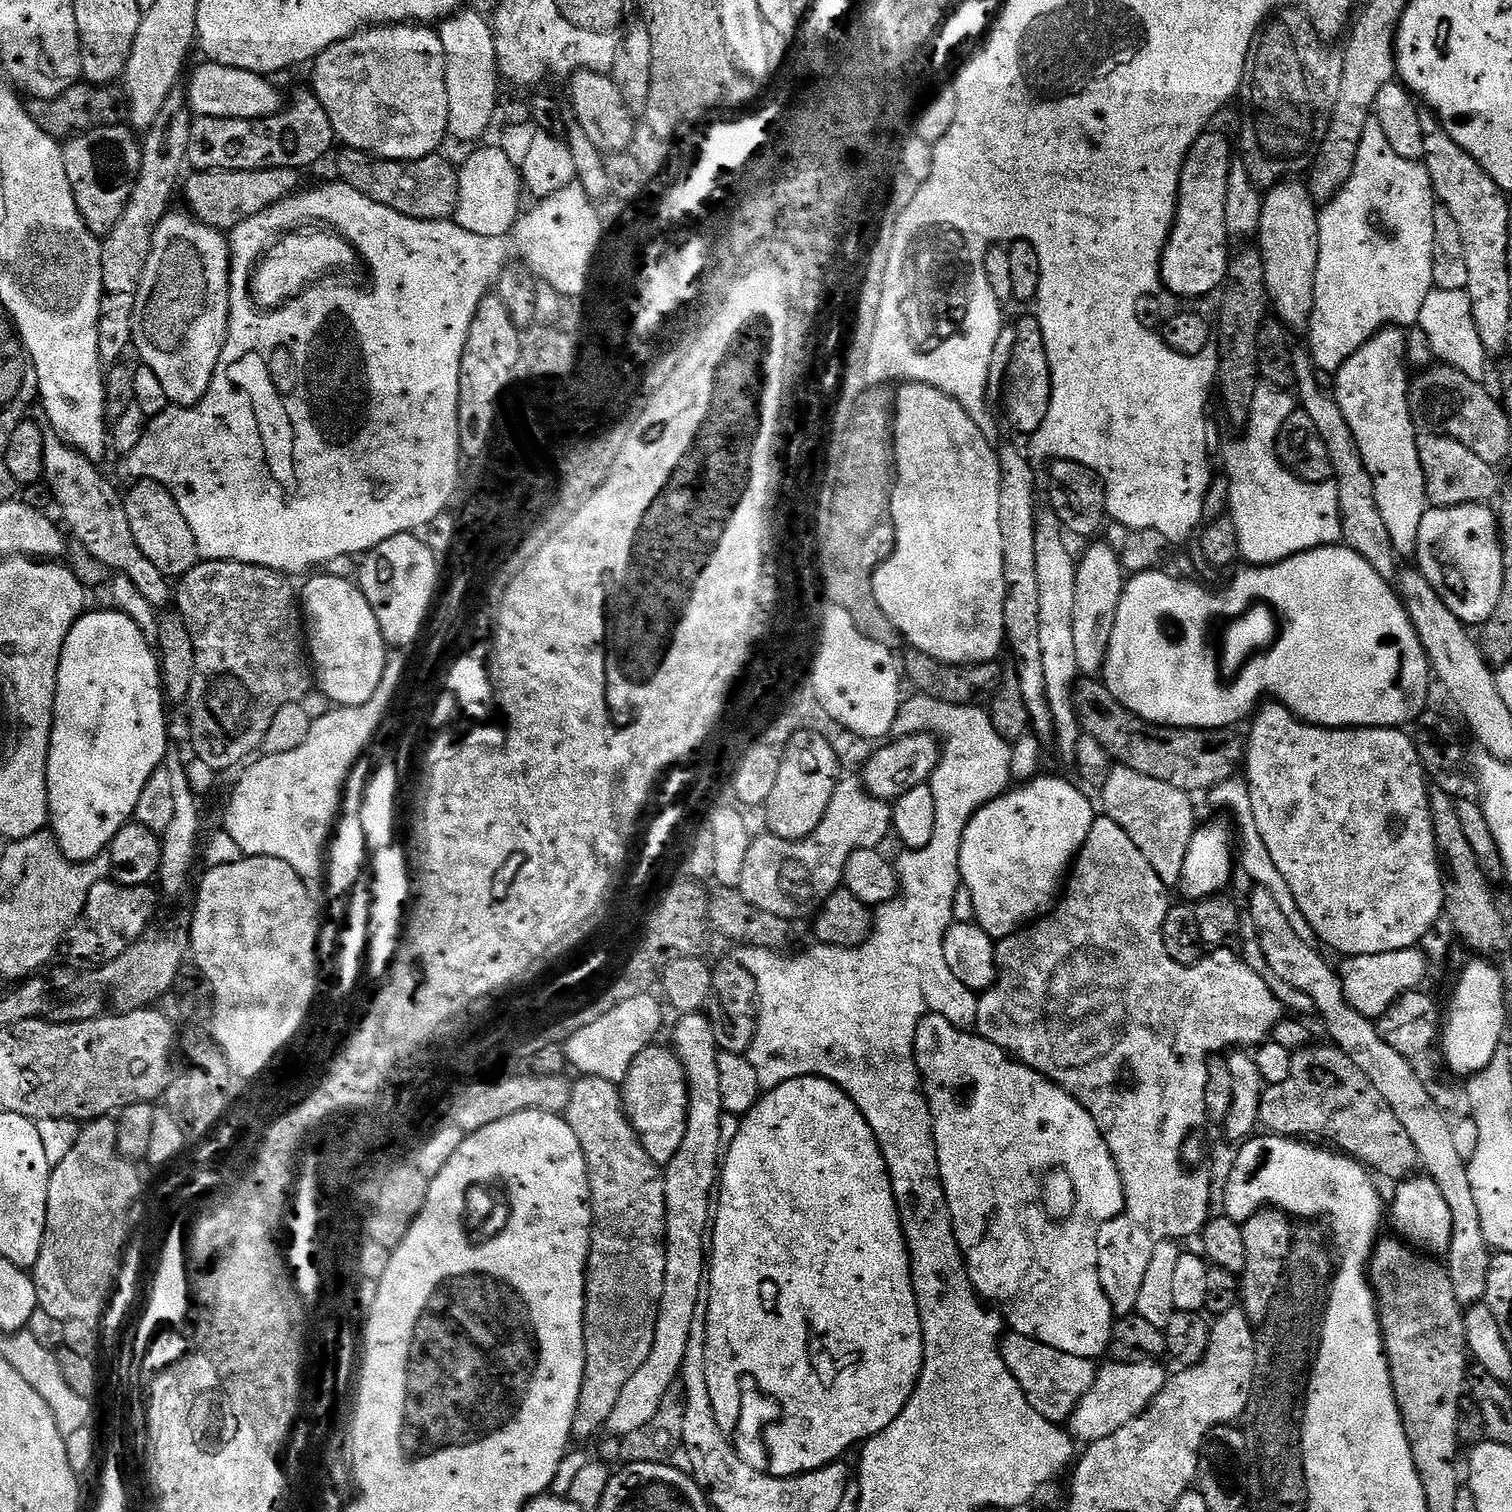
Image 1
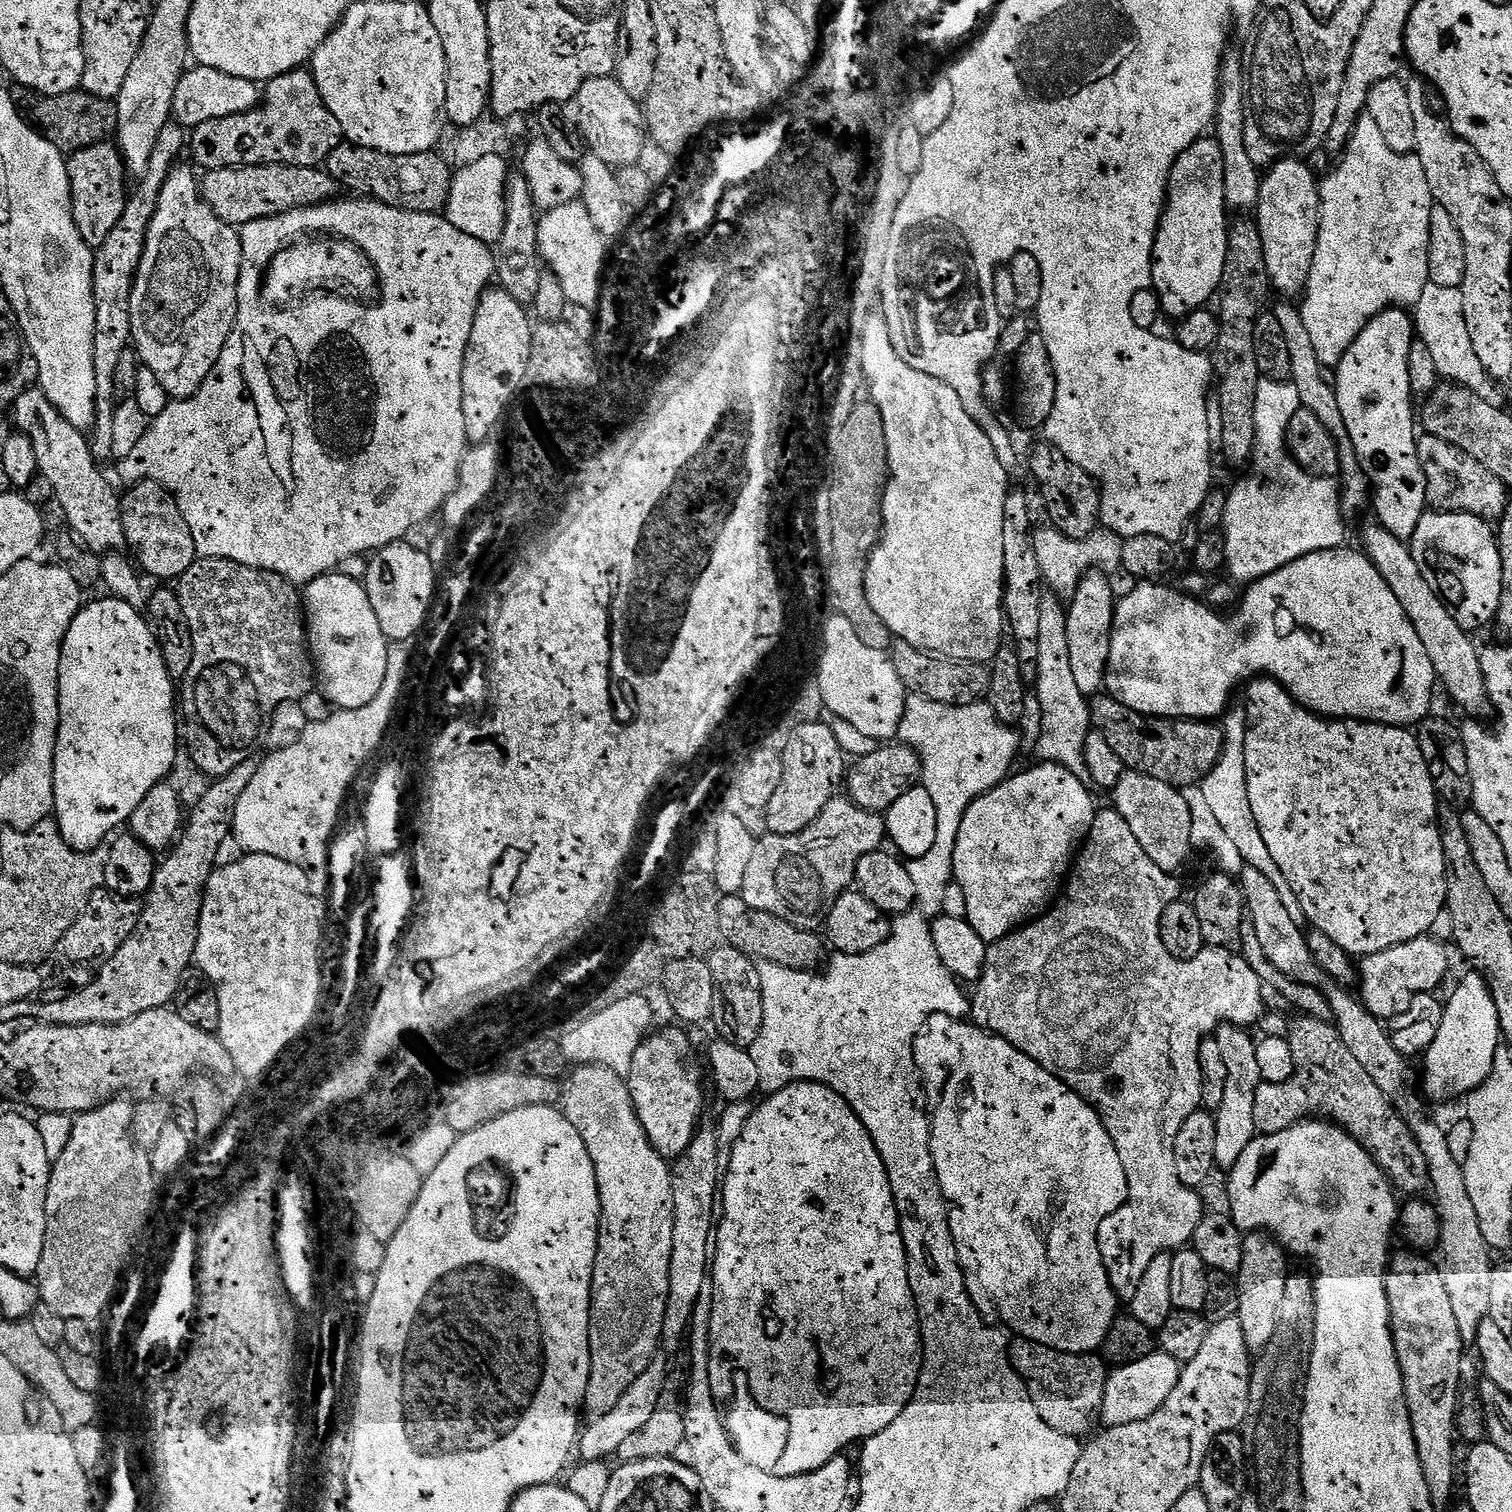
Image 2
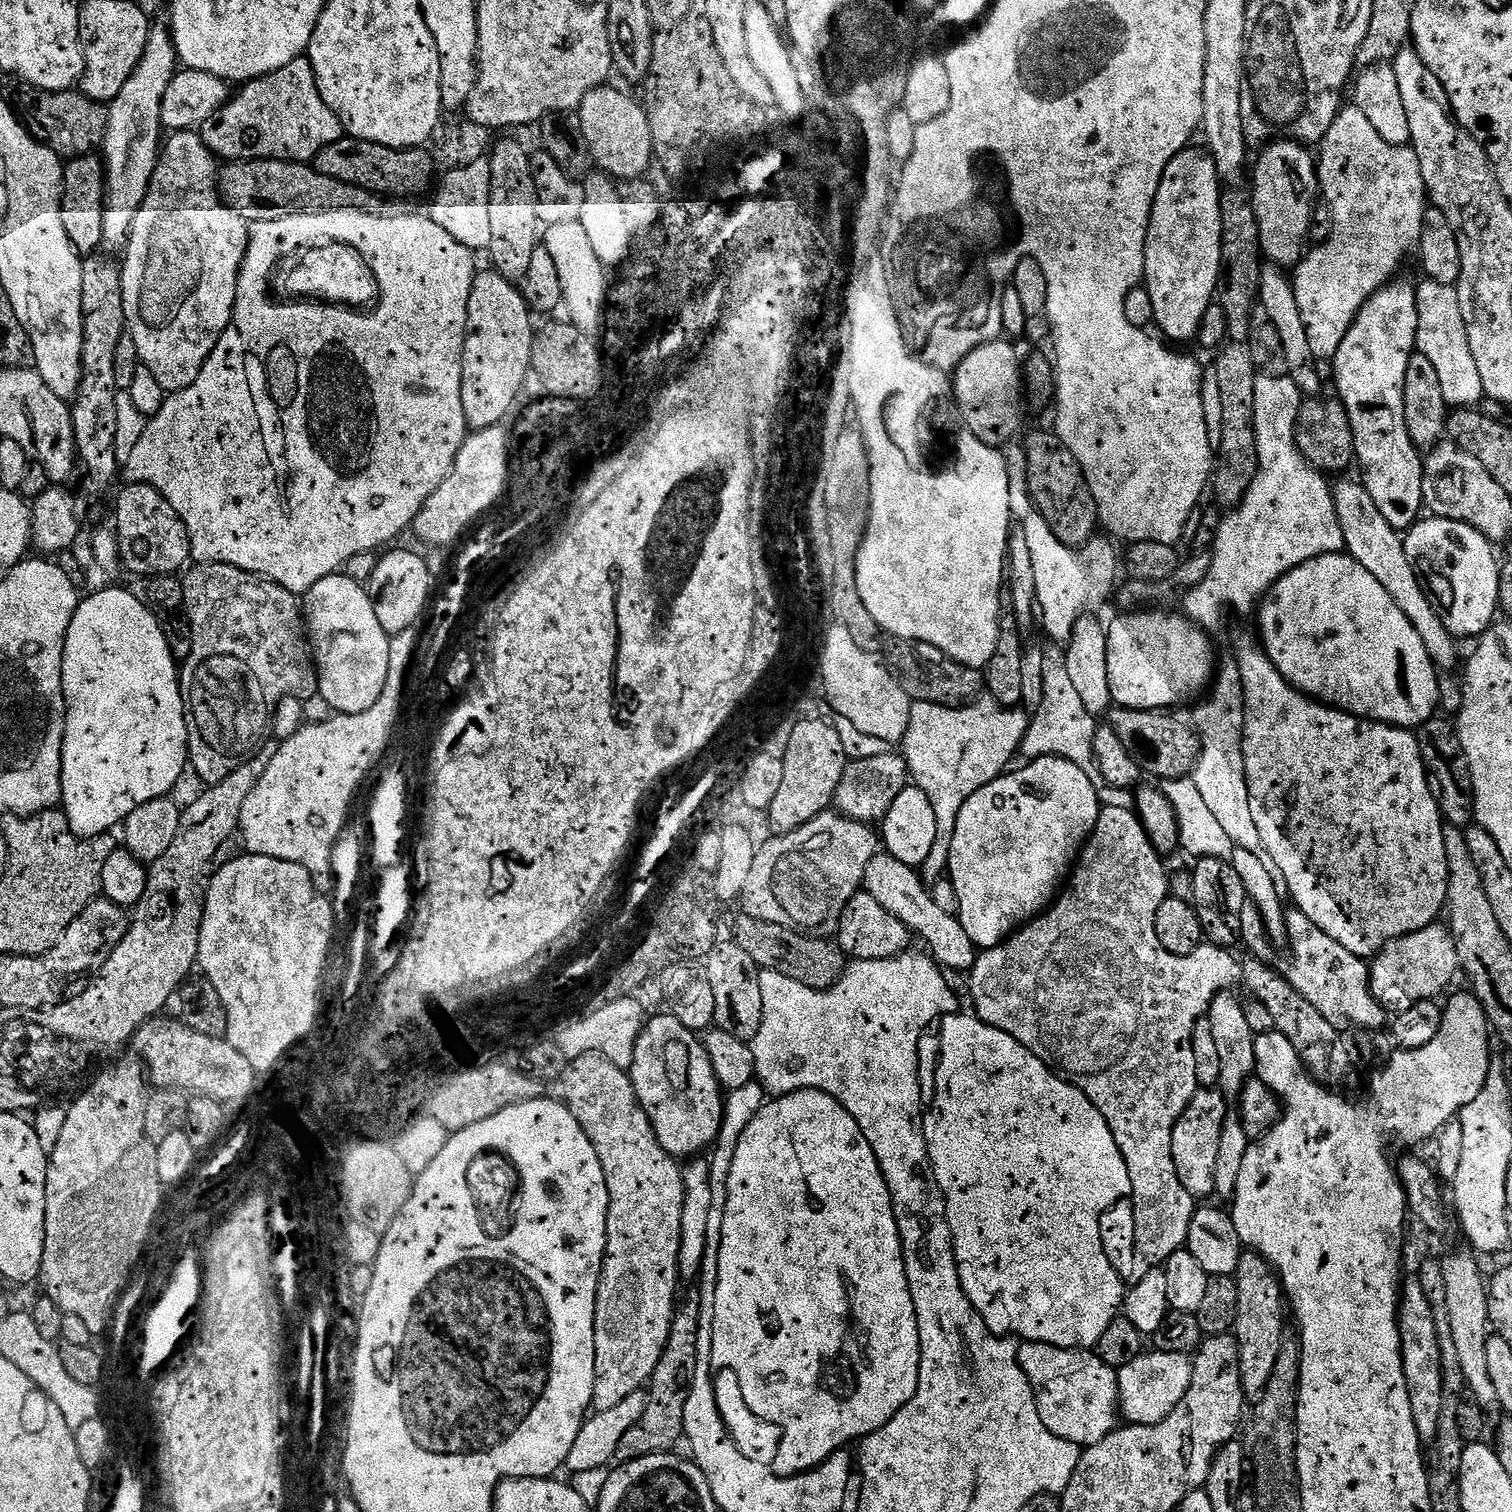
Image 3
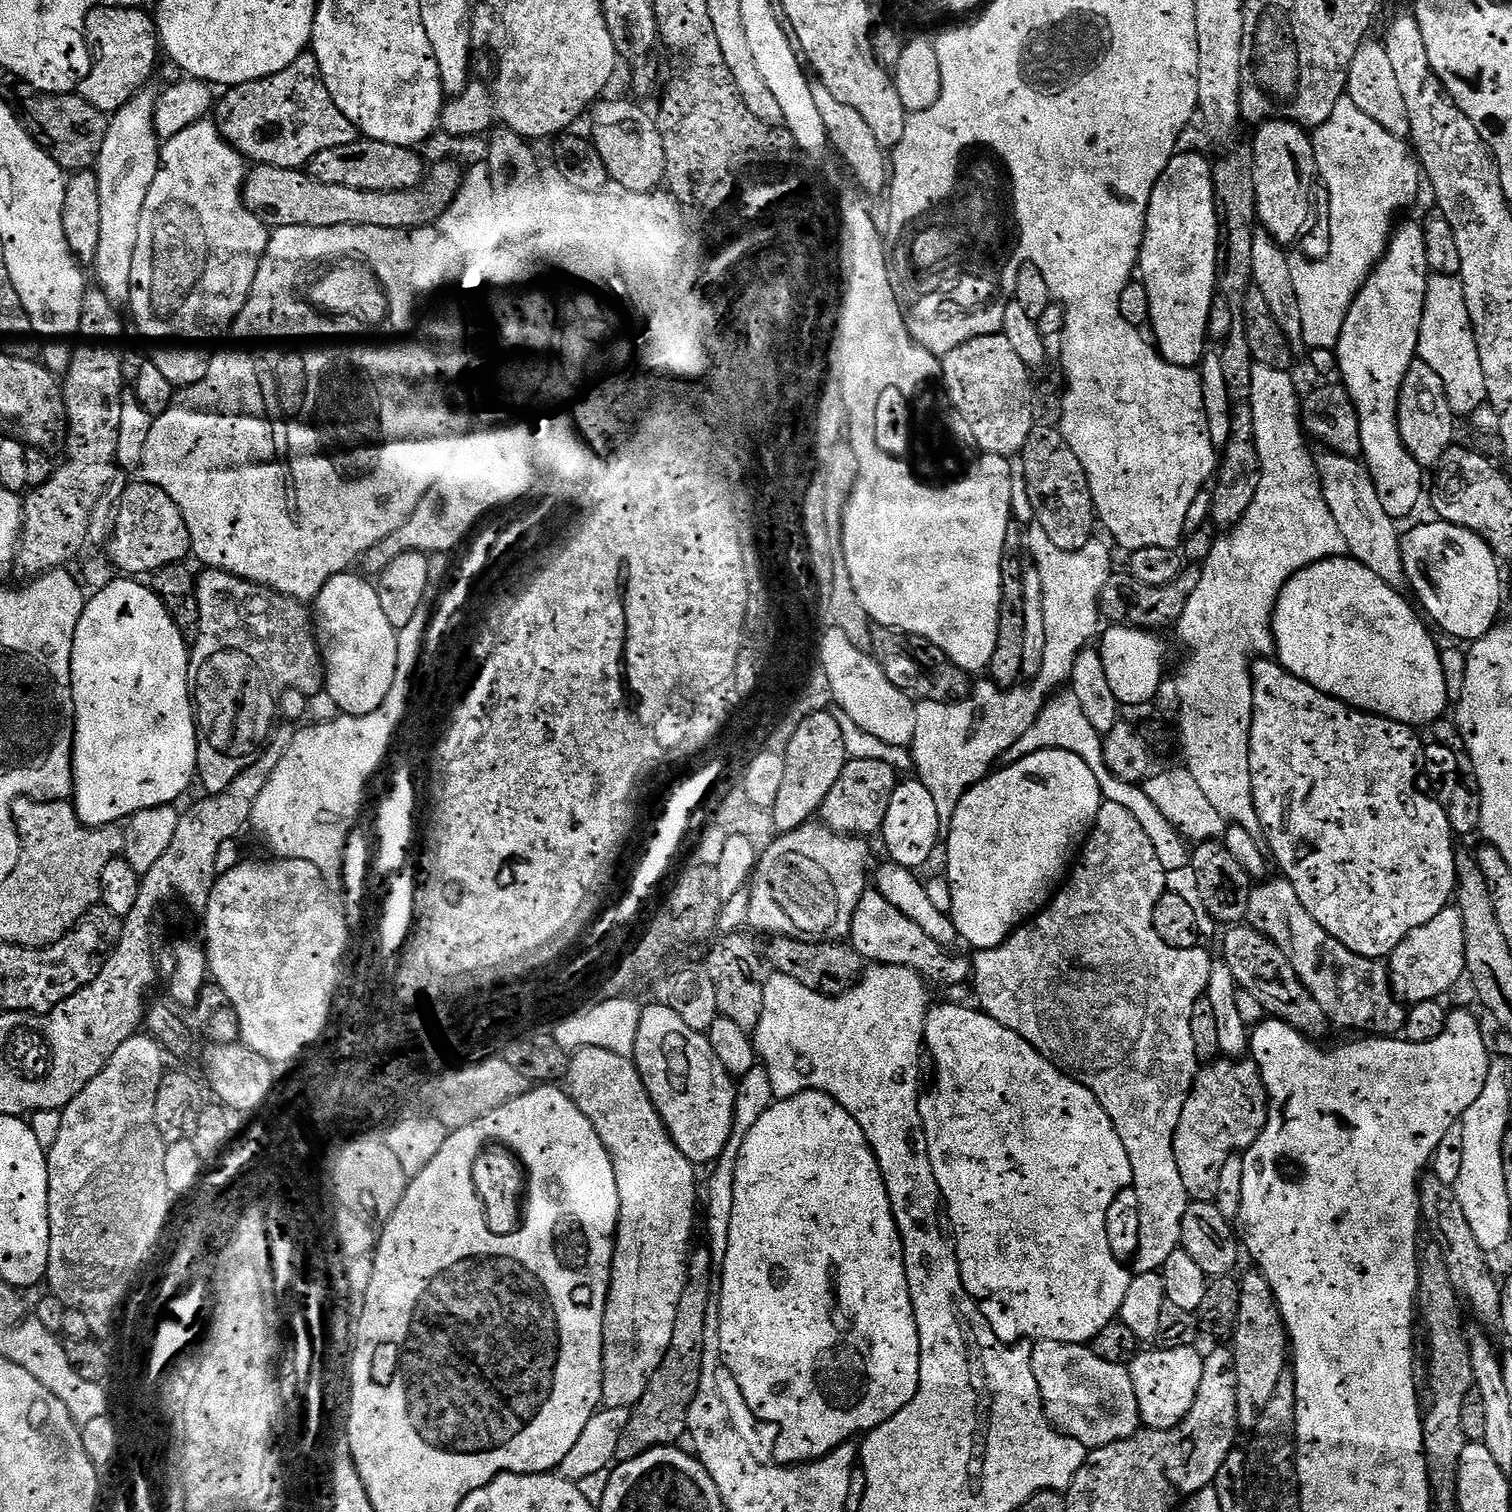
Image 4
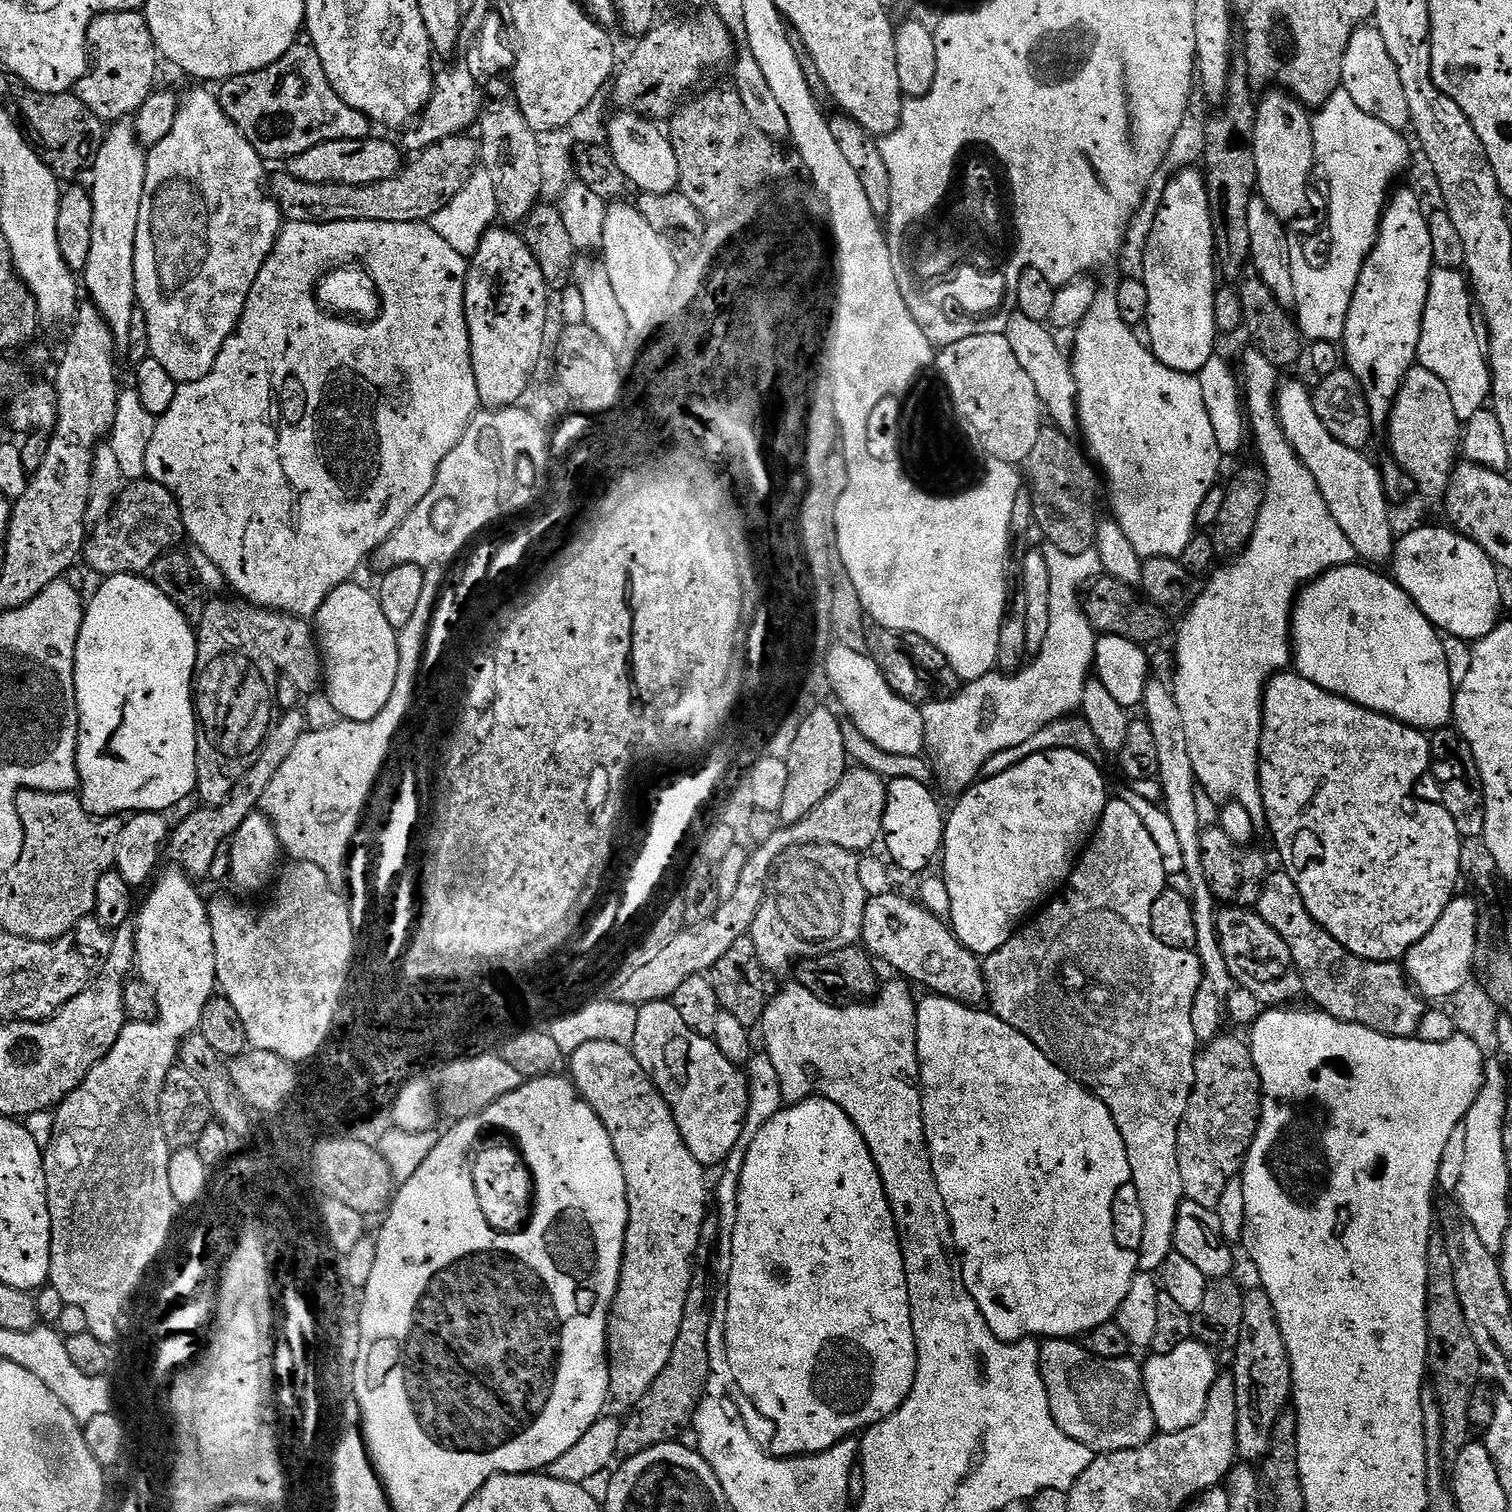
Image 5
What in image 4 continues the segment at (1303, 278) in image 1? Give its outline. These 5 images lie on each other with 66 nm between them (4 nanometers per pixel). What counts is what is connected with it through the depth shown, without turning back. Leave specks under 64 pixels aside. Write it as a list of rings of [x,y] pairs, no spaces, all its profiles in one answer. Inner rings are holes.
[[[1283,118],[1264,121],[1257,132],[1250,151],[1256,219],[1280,245],[1289,246],[1303,234],[1312,216],[1312,179],[1318,176],[1312,138],[1300,125]]]

